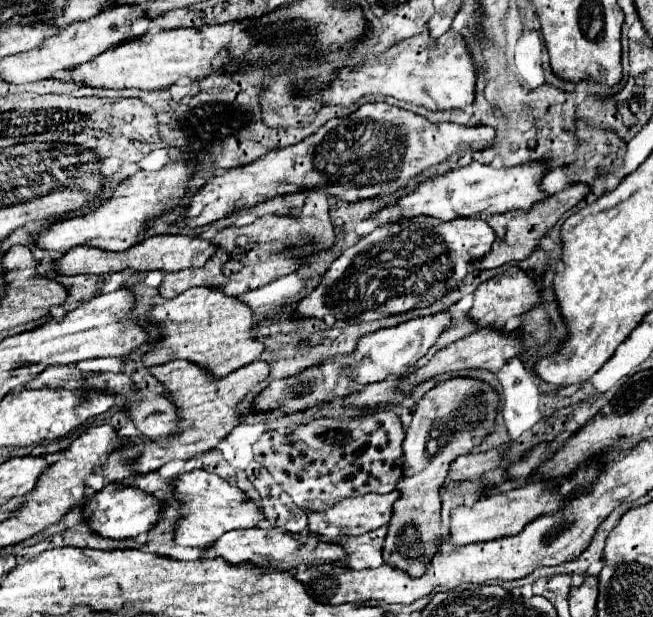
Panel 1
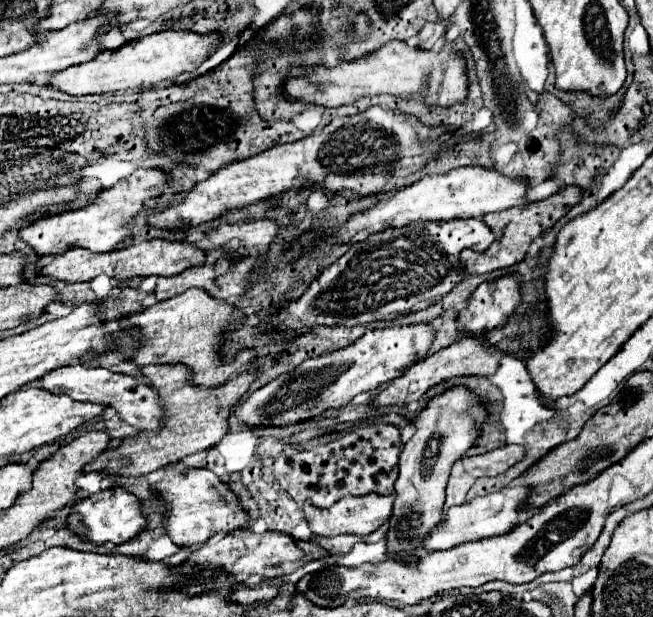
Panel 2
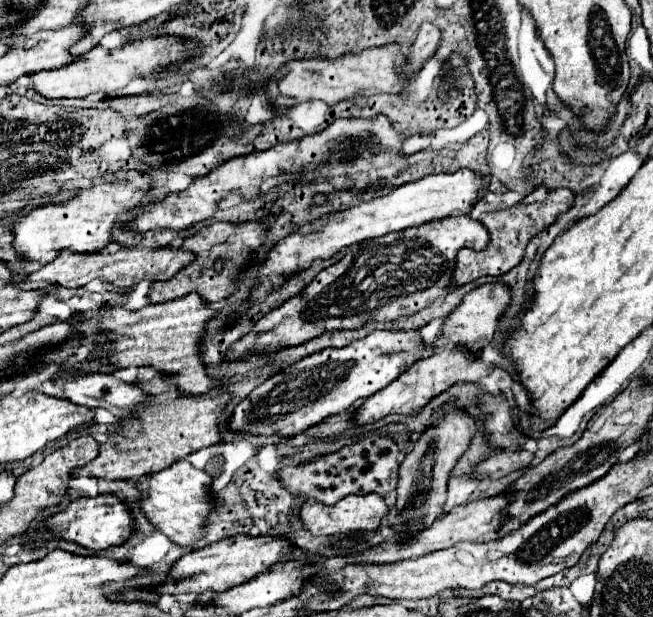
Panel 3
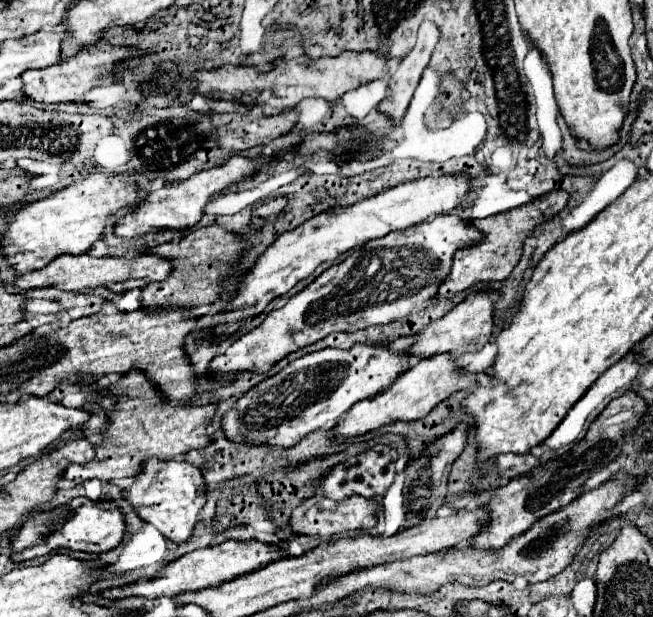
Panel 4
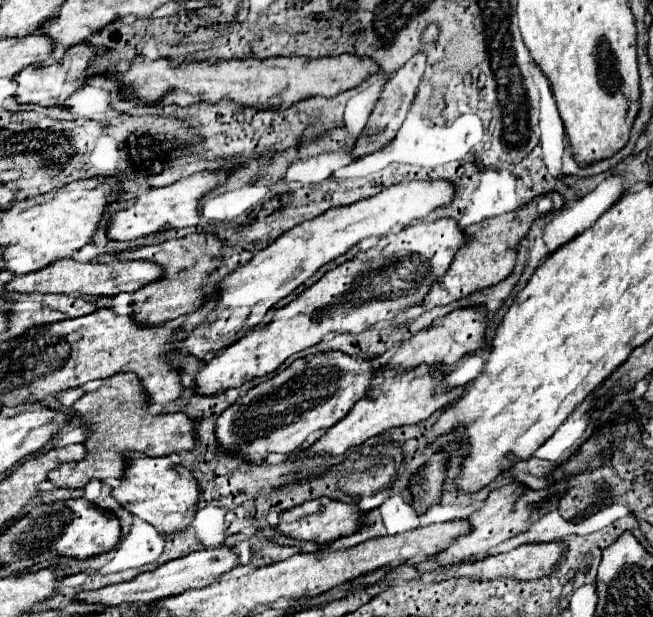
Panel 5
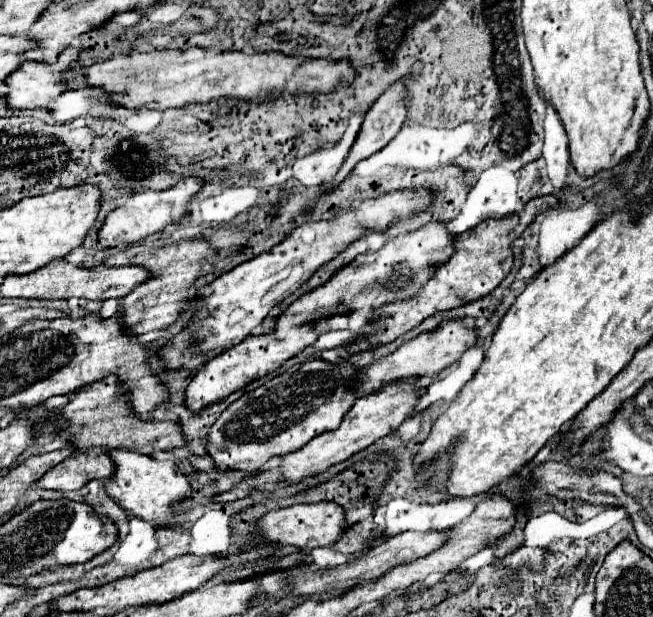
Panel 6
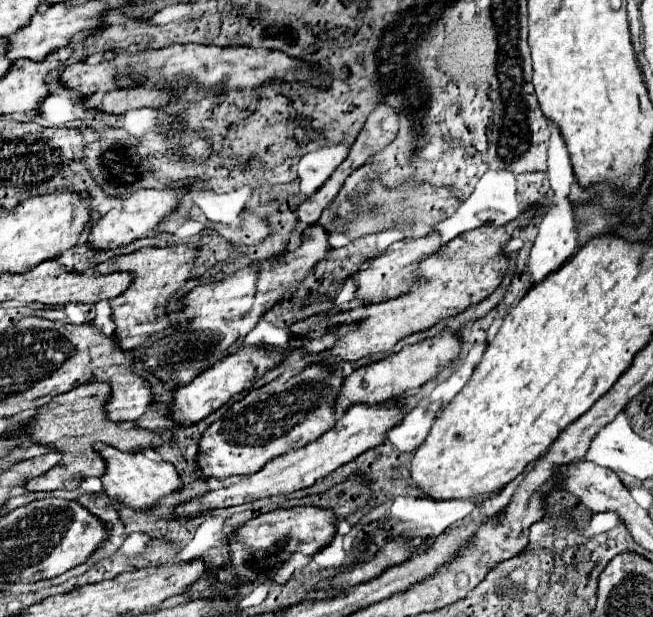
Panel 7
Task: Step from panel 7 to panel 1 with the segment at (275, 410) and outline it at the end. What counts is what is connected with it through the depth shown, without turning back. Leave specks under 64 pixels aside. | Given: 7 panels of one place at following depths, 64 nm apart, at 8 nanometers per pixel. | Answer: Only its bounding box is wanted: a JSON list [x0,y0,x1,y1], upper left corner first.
[254,310,452,414]

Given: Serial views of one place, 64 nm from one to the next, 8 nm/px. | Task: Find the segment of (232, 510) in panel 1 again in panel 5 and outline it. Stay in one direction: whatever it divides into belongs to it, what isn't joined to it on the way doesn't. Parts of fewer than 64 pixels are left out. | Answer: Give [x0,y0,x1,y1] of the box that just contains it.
[114,454,200,536]

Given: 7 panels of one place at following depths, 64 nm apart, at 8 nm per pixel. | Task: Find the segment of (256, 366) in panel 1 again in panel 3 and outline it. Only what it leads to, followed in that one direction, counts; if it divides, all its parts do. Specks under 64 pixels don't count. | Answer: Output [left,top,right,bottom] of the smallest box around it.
[72,366,232,480]

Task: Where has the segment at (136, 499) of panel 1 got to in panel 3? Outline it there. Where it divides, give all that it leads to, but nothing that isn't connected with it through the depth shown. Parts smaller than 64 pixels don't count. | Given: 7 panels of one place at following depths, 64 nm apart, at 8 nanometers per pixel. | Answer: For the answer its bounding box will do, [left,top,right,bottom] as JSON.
[40,496,136,550]

